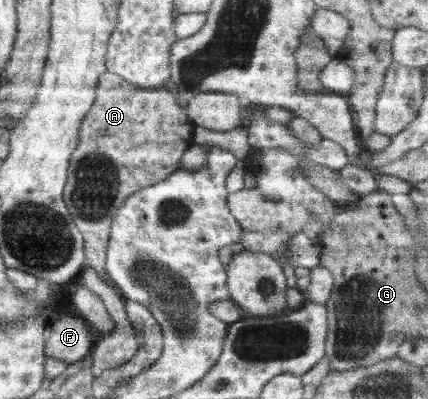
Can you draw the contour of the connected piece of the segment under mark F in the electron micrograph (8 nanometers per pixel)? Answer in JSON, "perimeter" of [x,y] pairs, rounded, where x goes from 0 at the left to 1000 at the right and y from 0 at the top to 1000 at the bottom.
{"perimeter":[[[150,784],[136,799],[114,802],[105,887],[161,915],[215,882],[222,850],[206,807],[192,794]]]}

